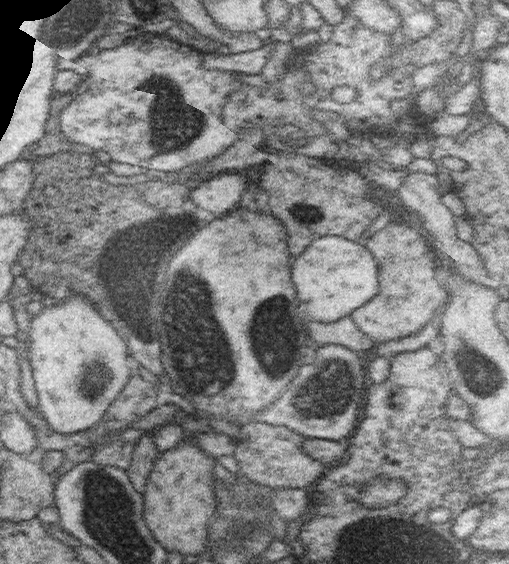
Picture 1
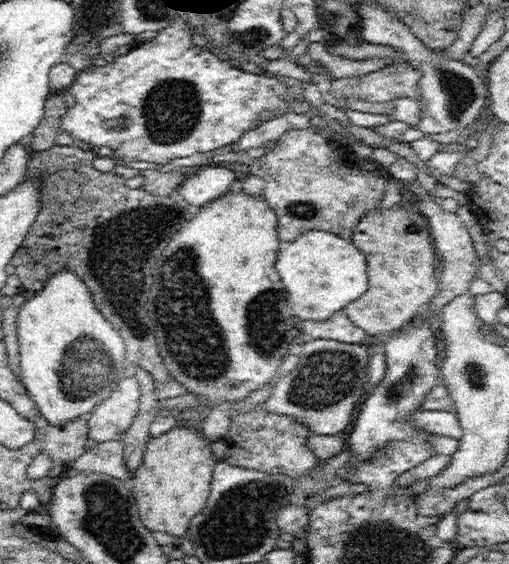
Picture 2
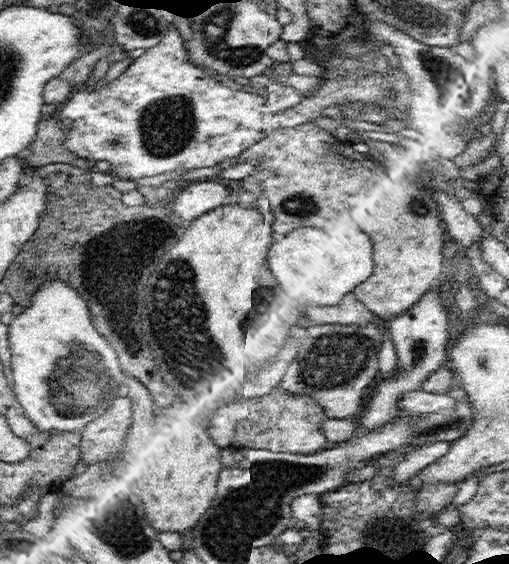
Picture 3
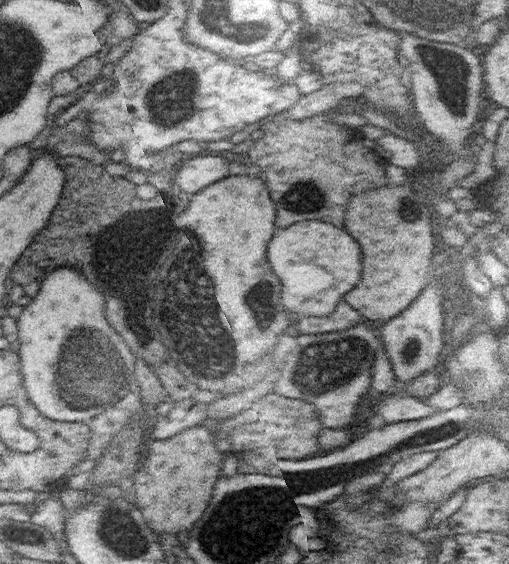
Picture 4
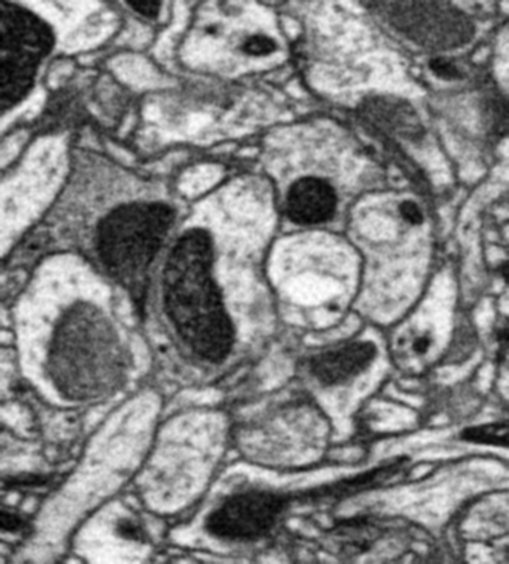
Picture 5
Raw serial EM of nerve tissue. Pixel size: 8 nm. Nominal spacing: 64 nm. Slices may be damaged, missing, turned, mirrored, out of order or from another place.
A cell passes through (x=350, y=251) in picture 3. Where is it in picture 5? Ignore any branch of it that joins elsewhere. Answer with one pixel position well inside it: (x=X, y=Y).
(x=316, y=274)

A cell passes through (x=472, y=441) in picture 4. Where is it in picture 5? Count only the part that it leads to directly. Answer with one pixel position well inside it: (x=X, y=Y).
(x=431, y=503)

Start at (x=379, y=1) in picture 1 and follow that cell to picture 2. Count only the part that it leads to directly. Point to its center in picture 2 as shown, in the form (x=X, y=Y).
(x=451, y=95)

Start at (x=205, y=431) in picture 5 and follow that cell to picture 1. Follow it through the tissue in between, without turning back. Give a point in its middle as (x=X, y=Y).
(x=180, y=501)

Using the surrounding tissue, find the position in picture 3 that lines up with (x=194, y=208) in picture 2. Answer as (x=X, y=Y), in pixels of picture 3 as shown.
(x=187, y=225)

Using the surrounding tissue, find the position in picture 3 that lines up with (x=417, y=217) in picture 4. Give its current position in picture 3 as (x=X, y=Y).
(x=427, y=209)

